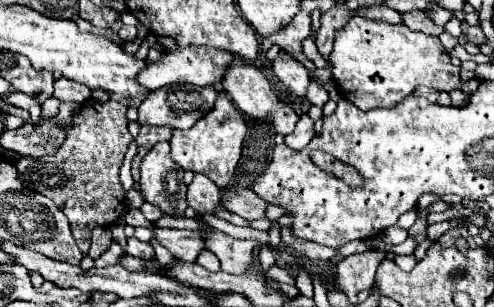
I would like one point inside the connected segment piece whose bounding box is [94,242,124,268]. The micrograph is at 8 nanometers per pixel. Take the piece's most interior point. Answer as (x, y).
(111, 257)

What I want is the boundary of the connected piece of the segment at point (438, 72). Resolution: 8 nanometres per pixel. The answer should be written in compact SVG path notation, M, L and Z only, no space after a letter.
M352 17L334 33L334 49L328 55L336 87L344 99L362 111L390 107L412 95L418 85L438 91L454 91L460 83L460 69L450 63L438 37L410 31L406 25Z

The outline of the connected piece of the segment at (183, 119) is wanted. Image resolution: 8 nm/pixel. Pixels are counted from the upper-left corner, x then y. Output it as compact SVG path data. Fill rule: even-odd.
M188 83L166 85L154 93L150 93L142 105L138 107L138 123L140 125L170 125L172 129L190 129L198 119L202 119L216 101L216 87L198 87Z

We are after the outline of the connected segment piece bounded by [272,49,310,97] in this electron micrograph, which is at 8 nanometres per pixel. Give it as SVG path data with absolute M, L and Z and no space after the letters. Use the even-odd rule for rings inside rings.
M280 49L280 53L272 61L272 69L274 69L276 77L288 87L290 93L294 93L298 97L306 95L306 89L308 89L308 83L310 83L310 75L294 57L290 57L286 51Z

